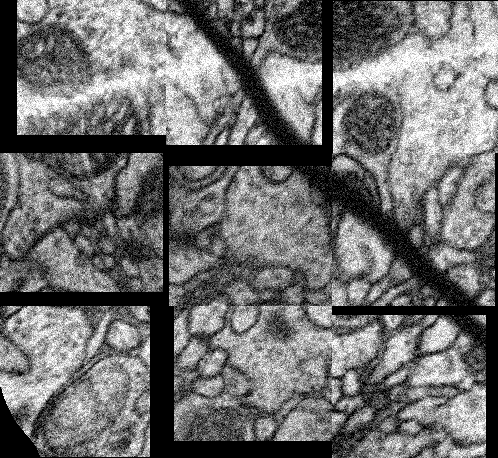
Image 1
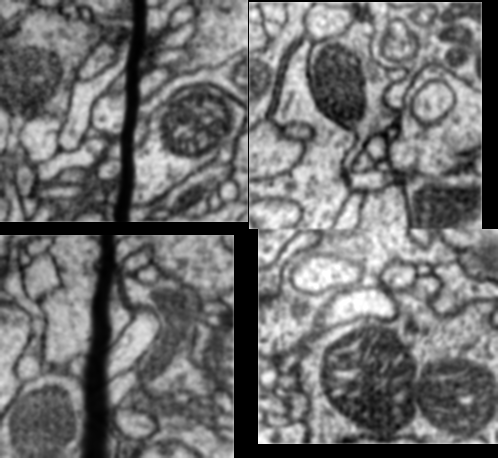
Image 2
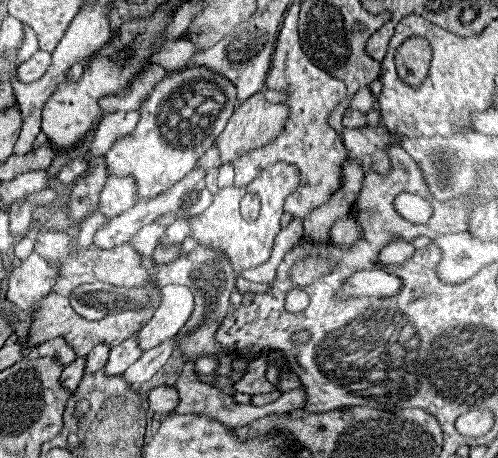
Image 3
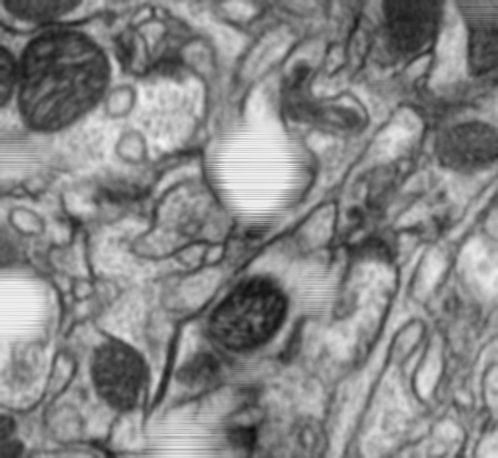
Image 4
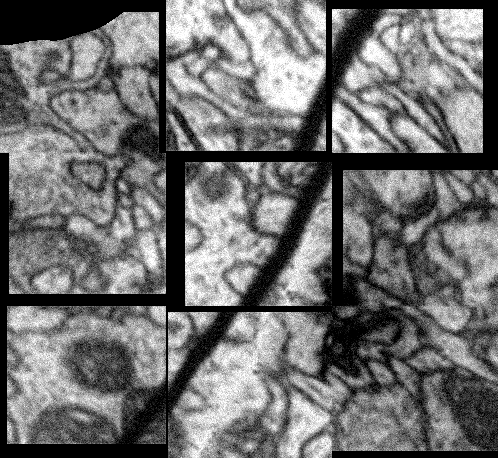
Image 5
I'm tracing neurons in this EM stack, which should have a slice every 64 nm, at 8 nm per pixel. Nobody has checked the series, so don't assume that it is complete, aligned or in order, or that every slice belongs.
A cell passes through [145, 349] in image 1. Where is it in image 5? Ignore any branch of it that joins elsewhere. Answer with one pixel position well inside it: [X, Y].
[331, 399]

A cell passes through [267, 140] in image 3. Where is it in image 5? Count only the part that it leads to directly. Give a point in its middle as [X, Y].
[274, 215]

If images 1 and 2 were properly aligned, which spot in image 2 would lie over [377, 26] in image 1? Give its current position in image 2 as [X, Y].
[331, 57]

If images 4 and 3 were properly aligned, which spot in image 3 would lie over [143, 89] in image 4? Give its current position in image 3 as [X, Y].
[277, 341]

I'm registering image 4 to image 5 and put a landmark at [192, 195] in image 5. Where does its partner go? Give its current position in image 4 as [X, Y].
[131, 332]

